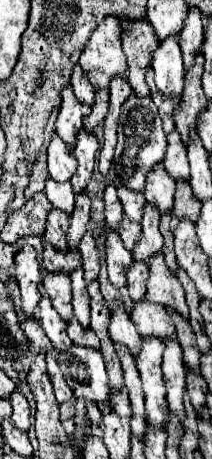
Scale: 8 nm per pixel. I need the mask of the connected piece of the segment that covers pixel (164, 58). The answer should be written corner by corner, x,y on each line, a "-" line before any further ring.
177,36
165,38
157,46
157,50
153,52
151,66
155,70
155,84
157,84
157,88
163,94
169,94
169,96
181,96
183,82
185,82
183,80
185,68
183,68

